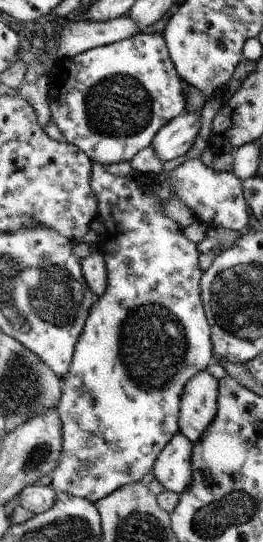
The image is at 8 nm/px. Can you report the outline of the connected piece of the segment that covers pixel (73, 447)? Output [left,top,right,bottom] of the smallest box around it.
[46,162,214,504]

